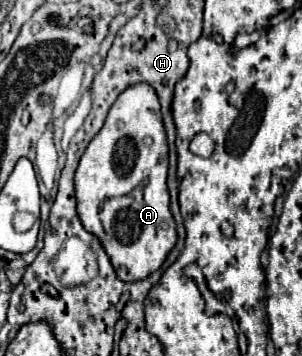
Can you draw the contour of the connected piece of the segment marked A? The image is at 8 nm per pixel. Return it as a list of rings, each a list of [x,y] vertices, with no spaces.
[[[148,83],[130,85],[118,95],[104,127],[88,143],[74,177],[80,221],[102,241],[122,281],[146,279],[176,245],[166,173],[168,141],[156,91]]]

